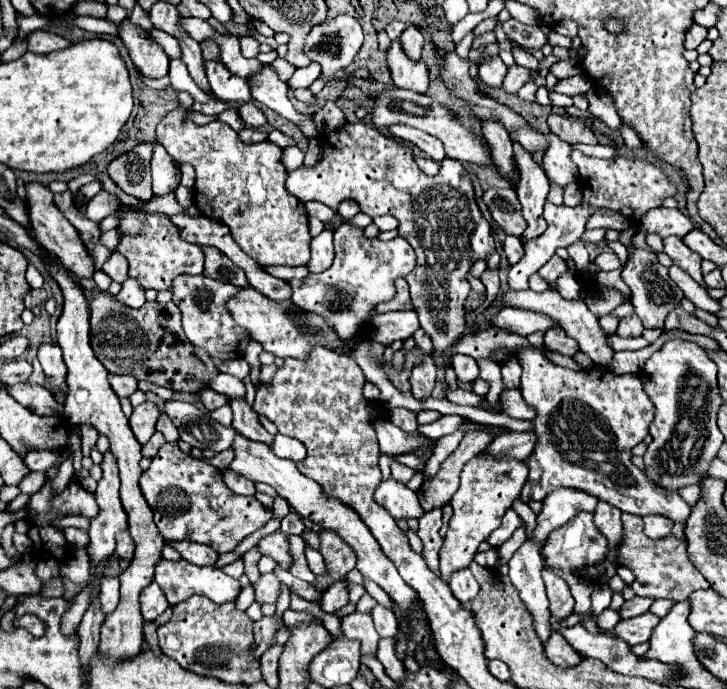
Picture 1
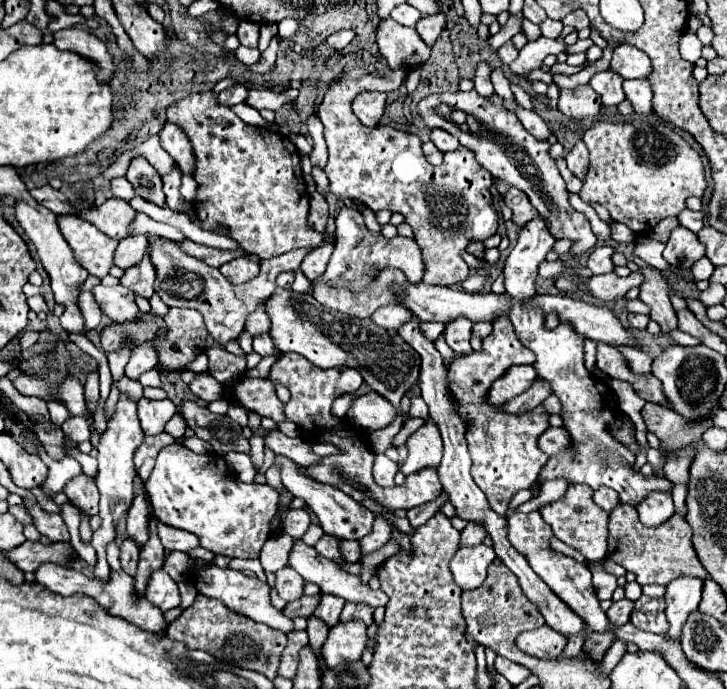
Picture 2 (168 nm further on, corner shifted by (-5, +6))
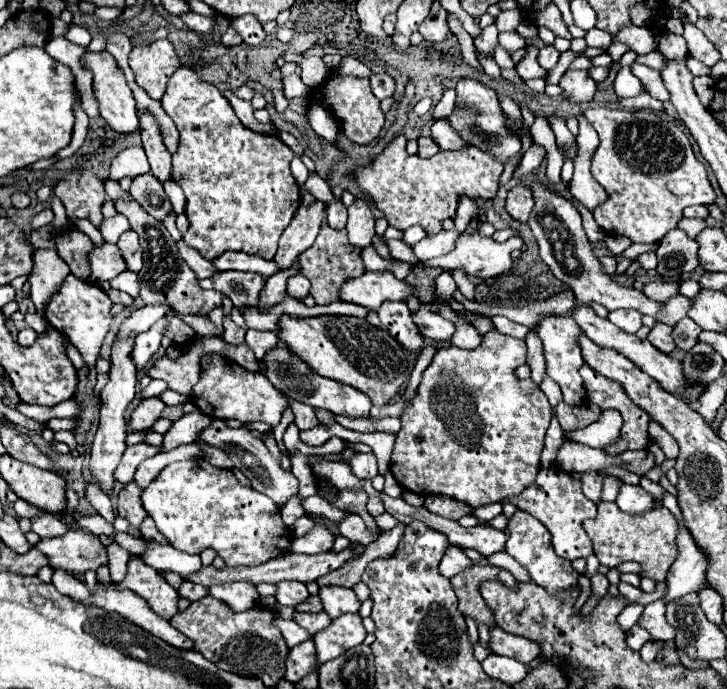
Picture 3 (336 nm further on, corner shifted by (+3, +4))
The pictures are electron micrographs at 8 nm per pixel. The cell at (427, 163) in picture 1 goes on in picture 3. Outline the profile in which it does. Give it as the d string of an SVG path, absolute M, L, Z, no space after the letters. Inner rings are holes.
M421 136L417 142L419 142L419 150L417 150L419 158L431 158L431 156L435 156L439 152L439 146L431 138Z

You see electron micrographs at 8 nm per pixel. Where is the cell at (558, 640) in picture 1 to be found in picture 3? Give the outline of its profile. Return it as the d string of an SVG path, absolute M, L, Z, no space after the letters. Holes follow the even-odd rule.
M503 628L491 630L491 650L501 656L515 658L523 664L529 664L531 660L539 658L541 646L533 644L533 640L525 640L525 636L513 636L505 632Z

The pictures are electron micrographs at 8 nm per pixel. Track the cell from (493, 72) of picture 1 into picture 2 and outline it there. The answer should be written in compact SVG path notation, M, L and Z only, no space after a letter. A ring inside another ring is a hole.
M505 42L499 50L497 50L497 56L501 58L503 64L511 64L515 58L517 58L519 50L513 46L513 42Z

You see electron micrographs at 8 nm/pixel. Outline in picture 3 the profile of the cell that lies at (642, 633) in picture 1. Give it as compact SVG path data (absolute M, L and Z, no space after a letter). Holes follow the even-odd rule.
M655 600L643 608L643 614L641 614L637 626L645 628L653 640L671 642L675 638L675 630L665 620L665 604L661 600Z

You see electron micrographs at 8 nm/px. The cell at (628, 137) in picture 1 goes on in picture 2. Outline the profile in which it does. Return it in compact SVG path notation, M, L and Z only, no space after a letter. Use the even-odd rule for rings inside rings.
M625 80L623 92L625 98L635 106L637 114L653 112L653 88L649 80Z

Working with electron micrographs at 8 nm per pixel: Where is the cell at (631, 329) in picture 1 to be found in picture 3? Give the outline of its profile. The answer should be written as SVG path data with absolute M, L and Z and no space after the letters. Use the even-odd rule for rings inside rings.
M615 310L615 312L609 312L609 320L617 328L621 328L621 330L625 330L629 334L635 334L641 328L641 316L643 314L635 312L635 310Z

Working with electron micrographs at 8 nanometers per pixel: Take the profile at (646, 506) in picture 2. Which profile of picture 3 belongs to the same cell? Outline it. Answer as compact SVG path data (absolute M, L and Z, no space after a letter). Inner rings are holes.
M623 484L623 486L621 486L621 492L619 492L617 500L615 500L615 504L617 504L623 512L633 514L633 516L657 508L655 498L653 498L649 492L645 492L639 484L637 484L637 486L633 486L633 484Z

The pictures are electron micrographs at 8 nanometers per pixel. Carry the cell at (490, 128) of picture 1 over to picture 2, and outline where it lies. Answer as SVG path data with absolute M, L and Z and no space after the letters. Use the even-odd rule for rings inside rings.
M479 62L475 76L473 76L473 84L475 84L475 90L479 94L491 94L493 92L493 84L489 80L489 74L491 74L491 66L487 62Z

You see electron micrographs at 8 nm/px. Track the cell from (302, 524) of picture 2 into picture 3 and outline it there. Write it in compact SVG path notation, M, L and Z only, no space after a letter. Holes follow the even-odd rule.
M297 498L289 500L289 502L281 508L281 518L283 518L283 522L285 522L287 528L291 528L303 514L305 514L305 512L303 512L303 506L299 504Z

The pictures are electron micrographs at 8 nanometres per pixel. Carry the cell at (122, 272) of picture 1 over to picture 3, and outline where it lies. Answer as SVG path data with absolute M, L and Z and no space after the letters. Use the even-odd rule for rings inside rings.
M133 230L125 232L119 242L117 242L119 250L121 250L121 256L127 264L127 270L133 270L133 272L139 272L141 266L143 266L143 252L141 252L141 244L139 244L139 238Z

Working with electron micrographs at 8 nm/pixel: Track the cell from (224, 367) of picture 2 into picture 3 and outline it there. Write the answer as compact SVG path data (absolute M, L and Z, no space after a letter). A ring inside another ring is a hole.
M225 320L225 336L223 336L223 340L225 340L227 344L239 346L239 344L245 342L245 330L239 328L239 326L237 326L235 322L231 322L231 320Z

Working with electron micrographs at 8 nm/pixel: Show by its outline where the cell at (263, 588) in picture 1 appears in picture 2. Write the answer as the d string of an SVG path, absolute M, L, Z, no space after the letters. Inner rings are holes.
M289 566L281 568L275 572L277 576L277 582L275 582L275 590L279 592L279 596L285 600L285 602L291 602L291 600L297 600L303 596L303 586L305 586L305 580Z

